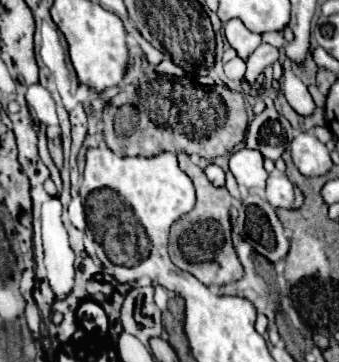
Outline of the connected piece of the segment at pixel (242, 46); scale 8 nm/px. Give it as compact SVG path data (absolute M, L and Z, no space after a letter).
M230 20L224 26L224 36L230 42L230 46L238 52L240 58L248 58L258 46L260 46L260 34L250 32L240 20Z

